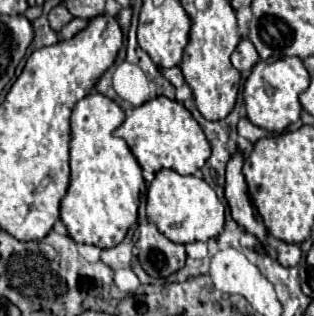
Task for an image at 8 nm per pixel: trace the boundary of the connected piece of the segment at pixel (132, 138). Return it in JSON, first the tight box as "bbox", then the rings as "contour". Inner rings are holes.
{"bbox":[113,97,211,175],"contour":[[[155,97],[141,107],[135,107],[113,135],[127,141],[141,169],[149,173],[173,169],[179,175],[193,175],[205,165],[211,155],[209,141],[201,131],[199,123],[193,119],[193,115],[181,103],[167,97]]]}

